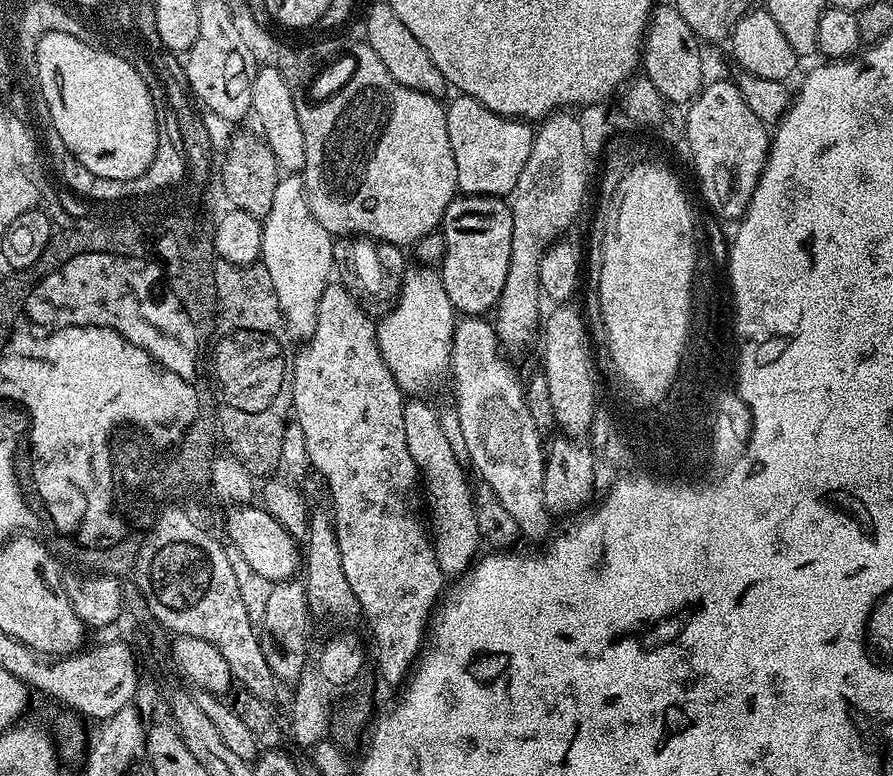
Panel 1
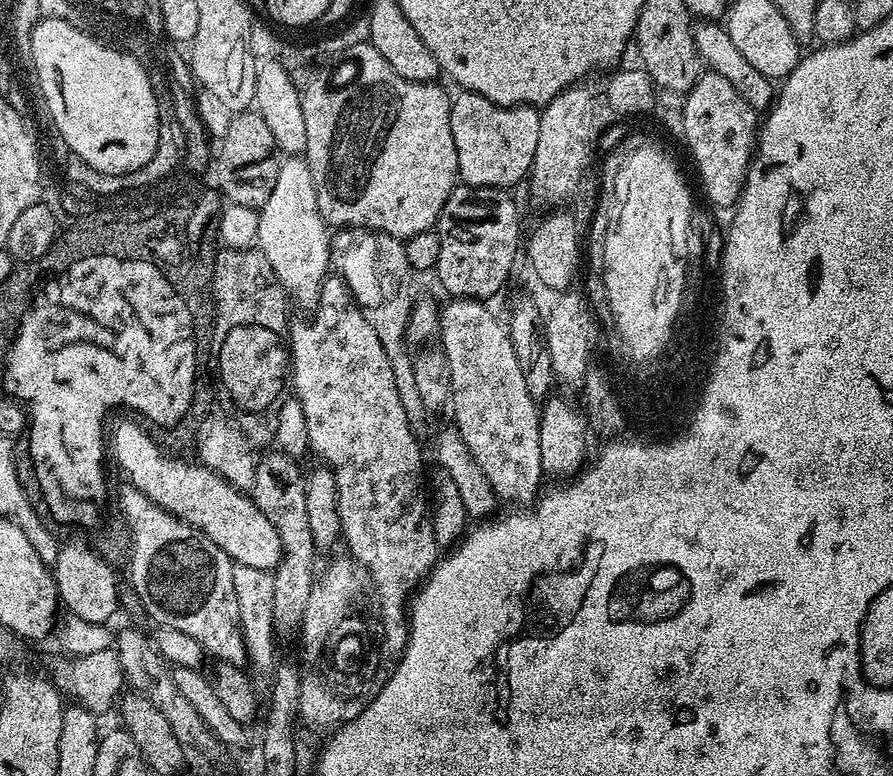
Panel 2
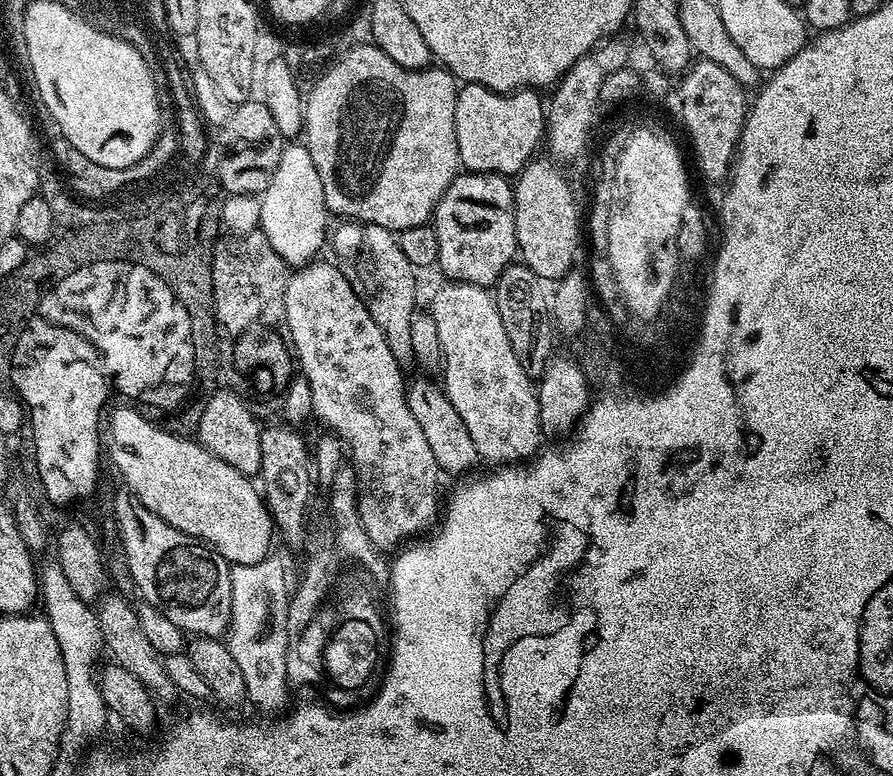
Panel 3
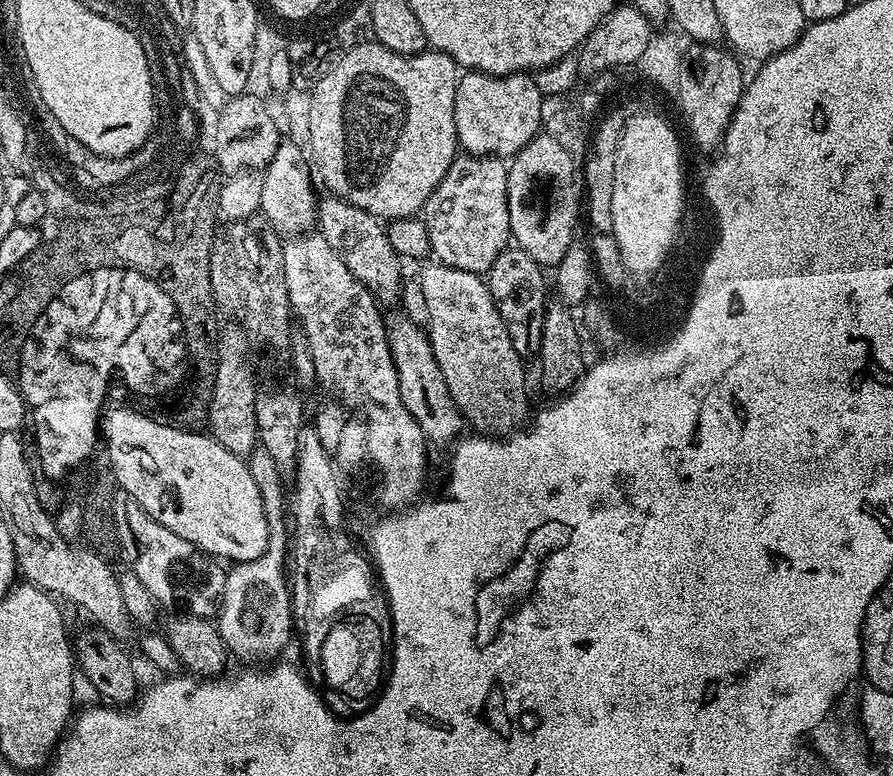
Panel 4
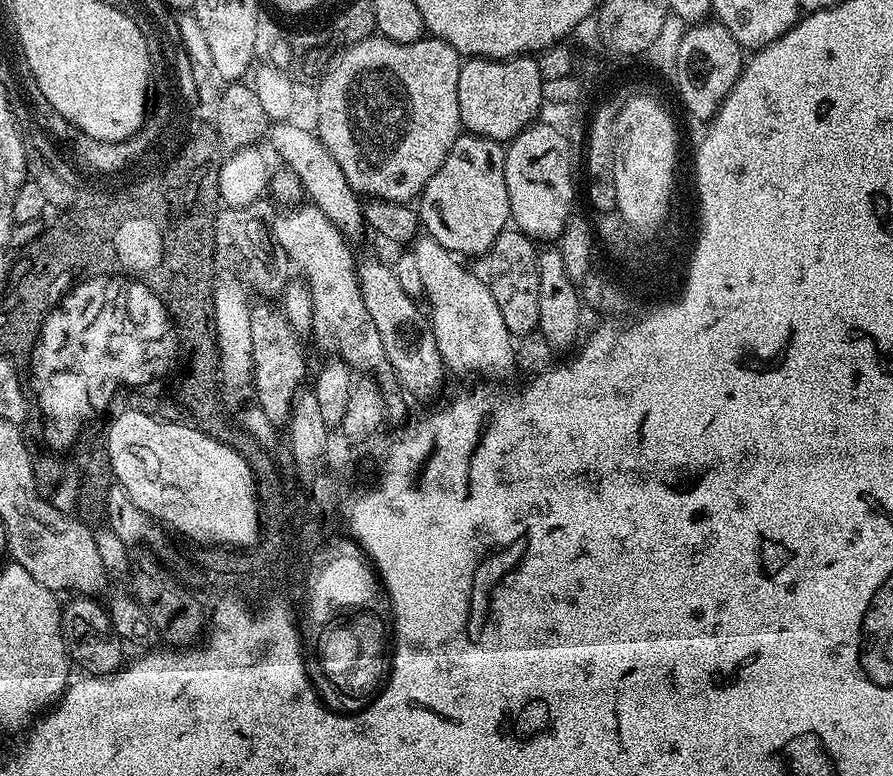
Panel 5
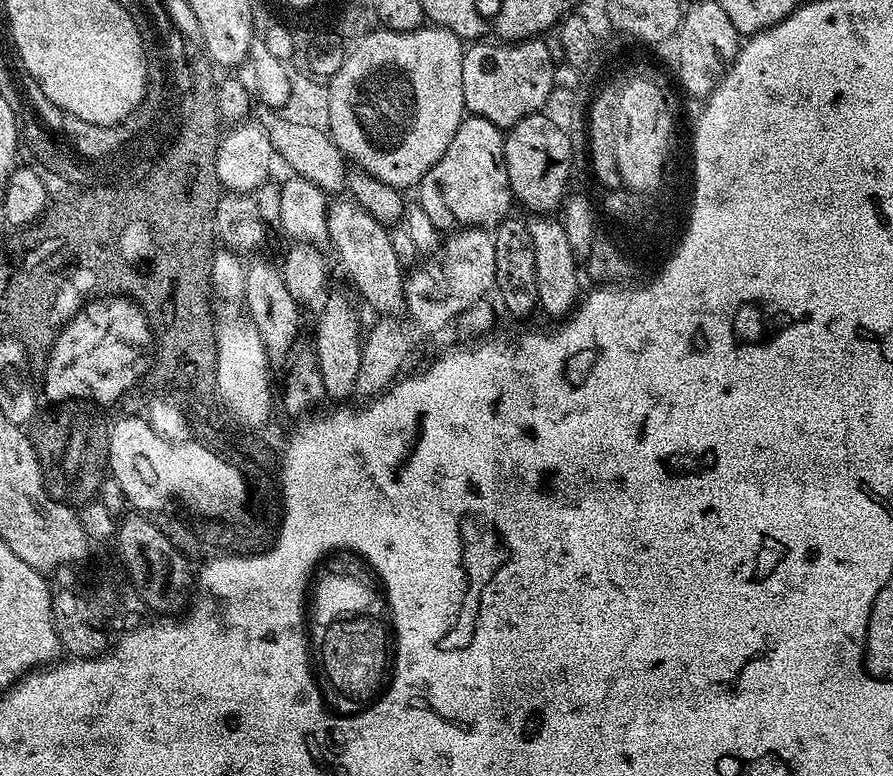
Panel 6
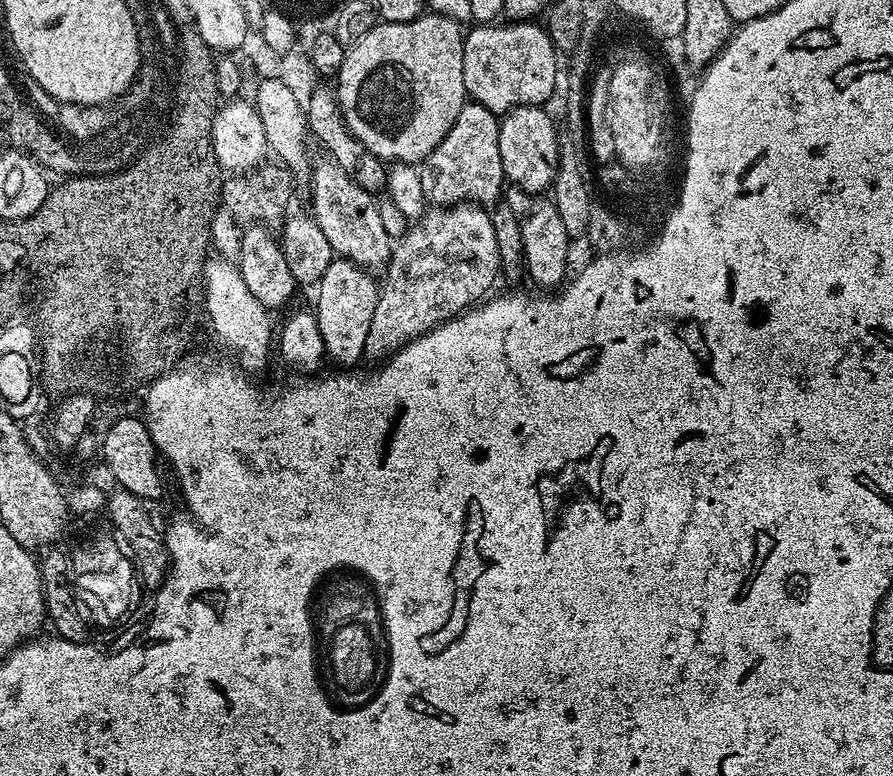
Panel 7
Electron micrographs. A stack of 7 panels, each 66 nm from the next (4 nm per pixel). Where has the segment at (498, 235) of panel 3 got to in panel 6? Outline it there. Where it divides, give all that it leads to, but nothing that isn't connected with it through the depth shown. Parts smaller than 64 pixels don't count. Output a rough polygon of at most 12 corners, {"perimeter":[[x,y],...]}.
{"perimeter":[[465,115],[420,179],[441,233],[513,211],[502,129]]}

